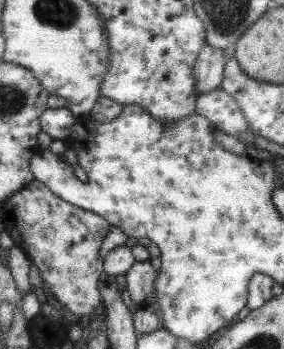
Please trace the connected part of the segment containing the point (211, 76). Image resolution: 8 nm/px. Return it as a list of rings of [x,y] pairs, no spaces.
[[[205,43],[195,59],[192,75],[198,95],[218,89],[222,81],[226,58],[211,45]]]

